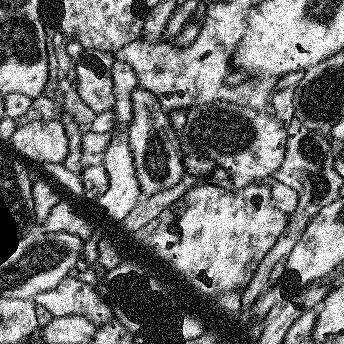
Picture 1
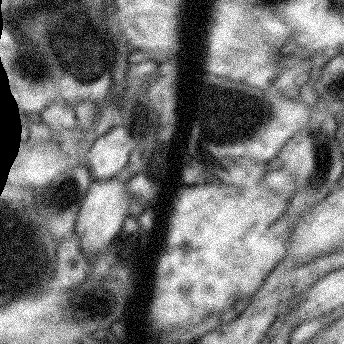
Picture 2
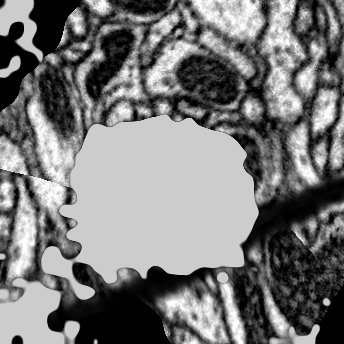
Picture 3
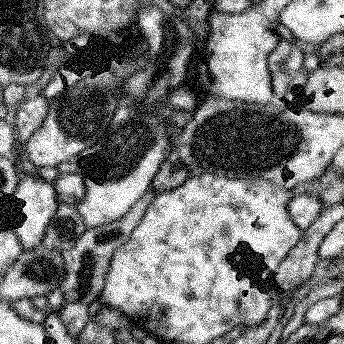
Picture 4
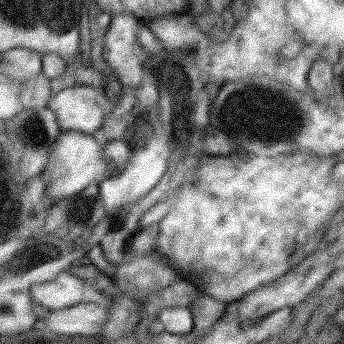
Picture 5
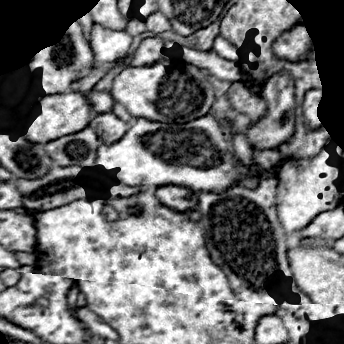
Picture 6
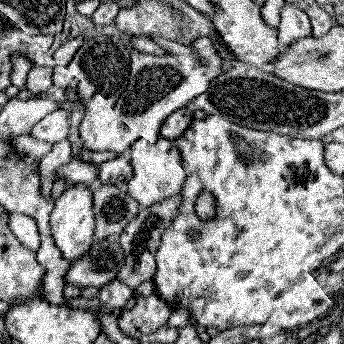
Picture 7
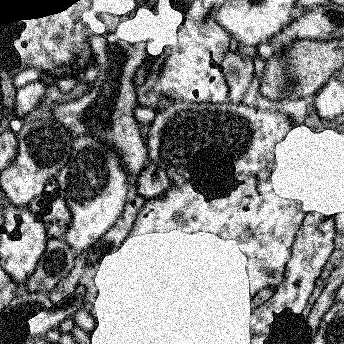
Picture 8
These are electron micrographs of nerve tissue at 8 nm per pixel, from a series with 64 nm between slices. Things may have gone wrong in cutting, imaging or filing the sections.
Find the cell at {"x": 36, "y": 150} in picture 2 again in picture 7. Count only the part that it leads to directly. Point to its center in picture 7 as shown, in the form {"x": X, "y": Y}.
{"x": 54, "y": 127}

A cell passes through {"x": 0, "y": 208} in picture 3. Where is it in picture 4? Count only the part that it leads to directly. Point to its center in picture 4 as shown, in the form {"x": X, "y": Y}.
{"x": 322, "y": 310}

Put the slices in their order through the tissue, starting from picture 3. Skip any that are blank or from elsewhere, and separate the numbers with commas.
3, 1, 5, 2, 8, 4, 6, 7

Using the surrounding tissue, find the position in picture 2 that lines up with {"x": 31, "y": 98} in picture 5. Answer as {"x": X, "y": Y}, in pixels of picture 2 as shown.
{"x": 68, "y": 160}

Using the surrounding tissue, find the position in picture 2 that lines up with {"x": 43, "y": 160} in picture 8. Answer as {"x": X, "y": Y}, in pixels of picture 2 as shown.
{"x": 133, "y": 134}

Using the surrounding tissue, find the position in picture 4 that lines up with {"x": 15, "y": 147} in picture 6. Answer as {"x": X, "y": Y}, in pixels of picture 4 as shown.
{"x": 34, "y": 269}

